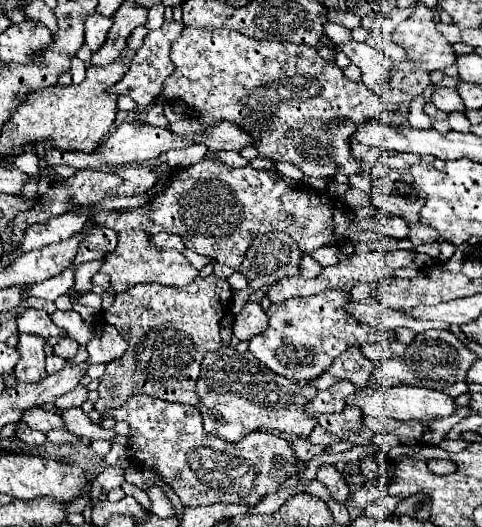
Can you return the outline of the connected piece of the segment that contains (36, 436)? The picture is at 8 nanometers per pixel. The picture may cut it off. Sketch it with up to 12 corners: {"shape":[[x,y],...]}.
{"shape":[[24,422],[16,438],[26,444],[42,444],[42,432],[30,430]]}

